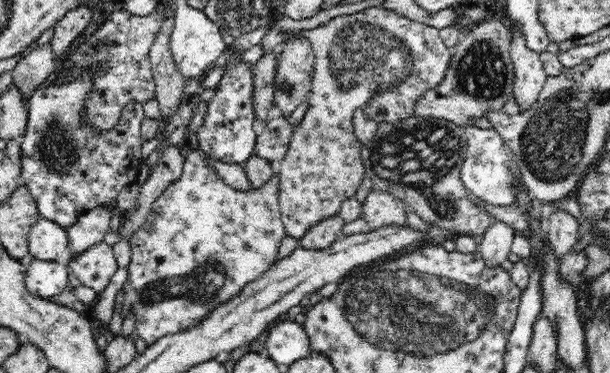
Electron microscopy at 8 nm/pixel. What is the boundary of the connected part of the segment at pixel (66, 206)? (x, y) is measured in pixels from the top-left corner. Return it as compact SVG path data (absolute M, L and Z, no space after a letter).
M81 73L81 76L65 83L61 87L46 86L37 88L28 97L29 123L21 143L21 176L25 185L35 198L40 217L52 219L67 229L73 225L86 211L109 204L115 205L116 197L126 185L136 183L141 164L145 159L141 156L142 138L141 125L143 125L143 106L141 103L129 103L117 123L115 129L100 135L90 127L82 125L82 101L86 91L90 88L90 75Z

